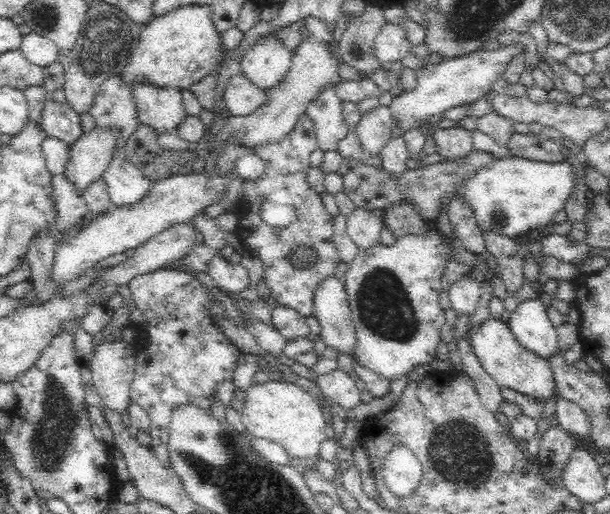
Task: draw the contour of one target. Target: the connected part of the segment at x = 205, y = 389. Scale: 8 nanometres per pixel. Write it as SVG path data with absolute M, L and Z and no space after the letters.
M166 267L154 268L152 272L143 272L141 275L133 276L132 280L128 282L128 286L133 294L134 304L145 317L145 325L138 331L139 342L136 343L138 358L136 362L135 375L129 386L129 400L138 403L148 413L150 419L149 433L152 438L149 446L157 459L162 463L162 466L169 467L170 453L168 453L168 440L170 440L169 416L171 413L171 408L174 405L195 404L205 408L206 410L210 409L215 400L214 394L216 394L216 386L218 386L220 382L224 382L224 380L231 380L233 378L238 359L240 358L242 352L238 347L236 347L236 345L232 343L232 341L230 341L230 339L228 339L228 337L226 337L226 335L224 335L224 333L222 333L222 331L220 331L220 329L218 329L218 326L212 322L212 316L210 315L211 302L206 296L204 287L200 284L200 281L198 281L198 279L192 275L192 273L187 272L186 270L171 271L170 268Z

